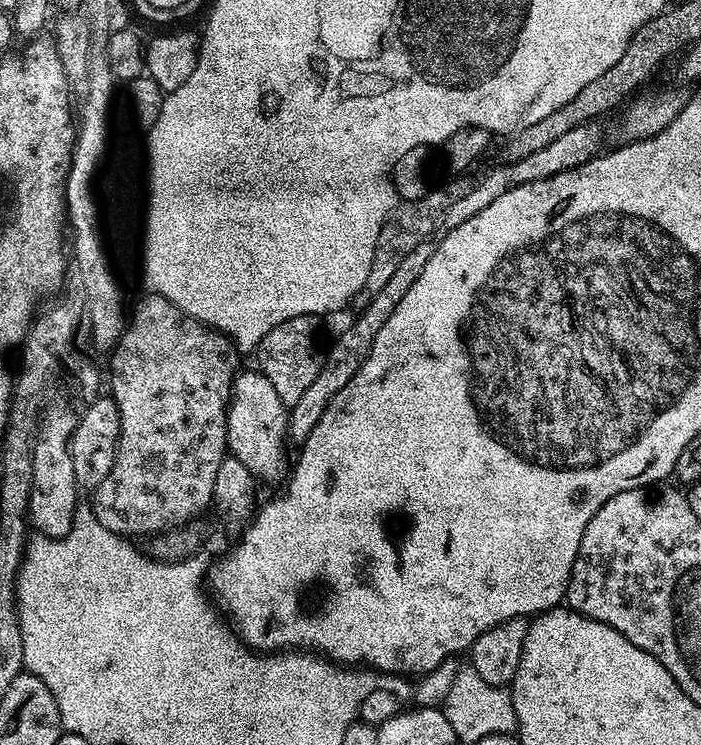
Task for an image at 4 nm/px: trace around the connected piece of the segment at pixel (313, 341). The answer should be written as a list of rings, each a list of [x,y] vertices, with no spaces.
[[[315,316],[290,318],[274,326],[274,330],[270,330],[270,334],[266,334],[266,338],[262,338],[262,342],[254,349],[254,357],[260,363],[257,364],[258,370],[270,378],[278,398],[282,398],[286,405],[298,402],[298,398],[302,398],[302,393],[309,388],[310,382],[318,378],[318,370],[322,370],[326,344],[320,341],[320,323]]]

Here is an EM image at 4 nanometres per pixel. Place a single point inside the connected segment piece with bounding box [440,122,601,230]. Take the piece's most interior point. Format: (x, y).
(576, 147)

